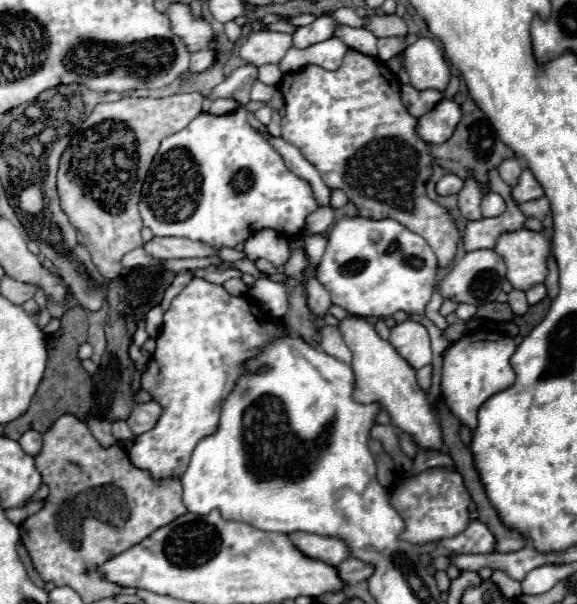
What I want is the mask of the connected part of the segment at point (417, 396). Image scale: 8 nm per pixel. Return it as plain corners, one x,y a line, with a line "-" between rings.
347,318
339,324
339,330
343,334
345,344
353,352
351,368
355,378
355,392
353,392
355,402
379,404
389,414
391,424
397,426
401,432
409,434
419,448
429,452
441,450
443,436
439,420
427,402
427,394
417,384
415,370
409,366
409,362
403,360
397,354
397,350
387,340
383,340
375,332
375,328
363,318

